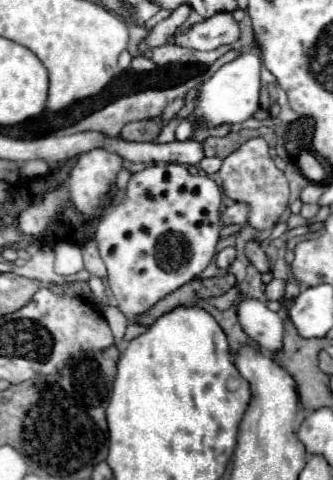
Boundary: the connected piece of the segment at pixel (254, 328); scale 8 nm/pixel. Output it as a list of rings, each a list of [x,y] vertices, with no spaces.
[[[247,298],[237,308],[241,328],[269,354],[277,354],[283,346],[283,318],[271,312],[263,302]]]

